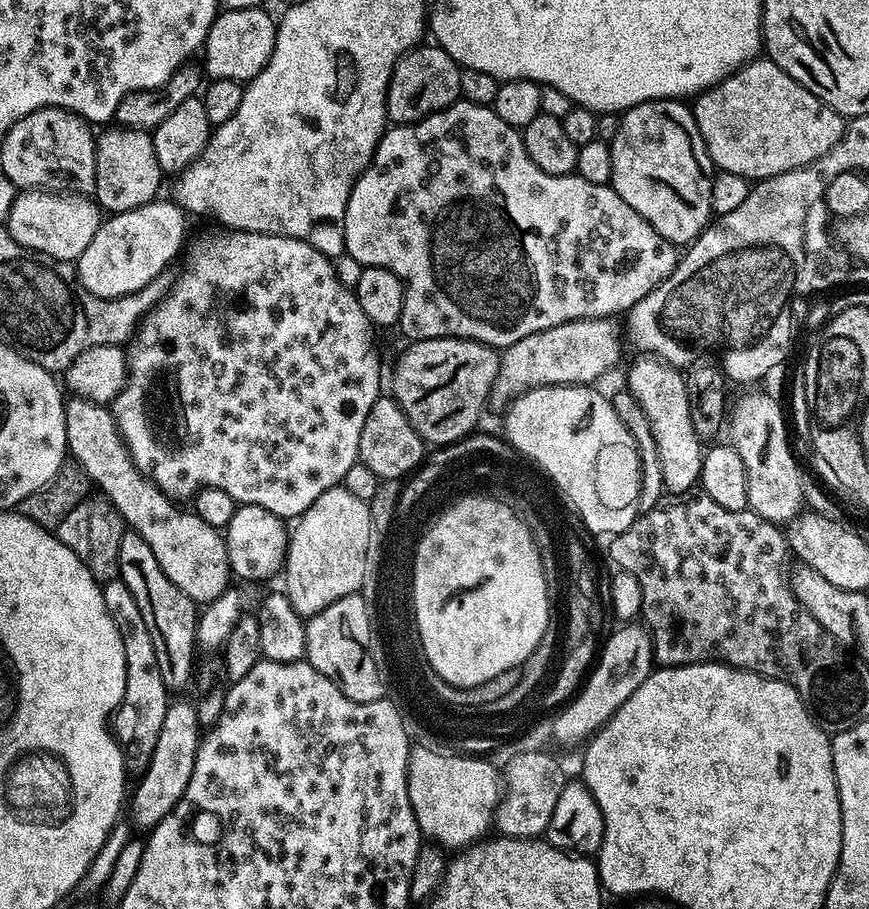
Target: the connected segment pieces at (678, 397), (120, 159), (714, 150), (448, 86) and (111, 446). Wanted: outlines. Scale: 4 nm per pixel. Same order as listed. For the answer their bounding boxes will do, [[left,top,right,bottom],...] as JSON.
[[628,354,705,494],[94,126,162,214],[691,58,842,182],[386,46,461,125],[65,395,232,605]]

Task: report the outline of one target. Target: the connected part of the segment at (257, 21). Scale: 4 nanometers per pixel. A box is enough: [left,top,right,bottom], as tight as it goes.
[202,7,277,82]

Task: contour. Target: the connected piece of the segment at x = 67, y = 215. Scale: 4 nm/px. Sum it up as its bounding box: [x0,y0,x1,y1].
[6,190,101,262]

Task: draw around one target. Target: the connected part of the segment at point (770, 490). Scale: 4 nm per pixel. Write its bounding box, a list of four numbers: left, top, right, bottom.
[730,392,802,521]

